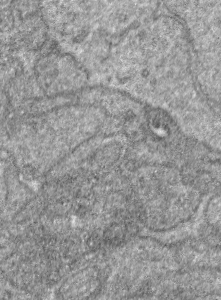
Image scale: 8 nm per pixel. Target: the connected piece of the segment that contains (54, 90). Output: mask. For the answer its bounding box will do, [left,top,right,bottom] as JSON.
[36,54,87,97]

